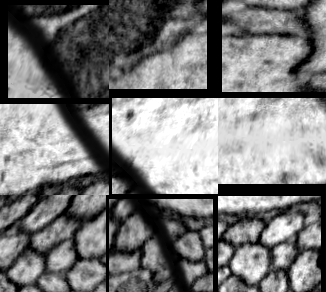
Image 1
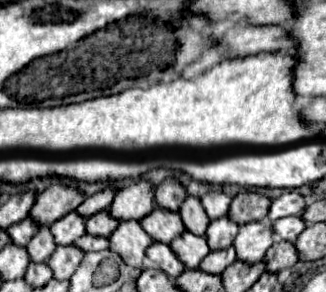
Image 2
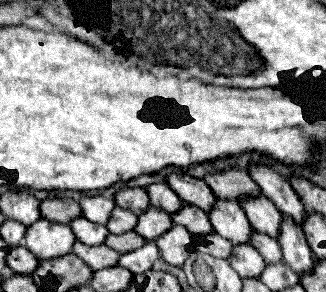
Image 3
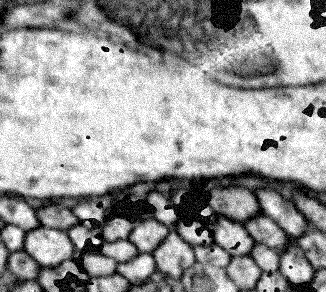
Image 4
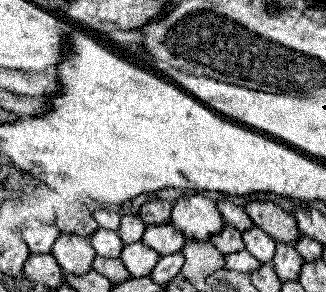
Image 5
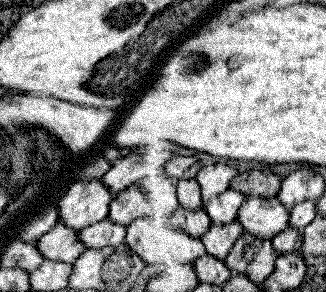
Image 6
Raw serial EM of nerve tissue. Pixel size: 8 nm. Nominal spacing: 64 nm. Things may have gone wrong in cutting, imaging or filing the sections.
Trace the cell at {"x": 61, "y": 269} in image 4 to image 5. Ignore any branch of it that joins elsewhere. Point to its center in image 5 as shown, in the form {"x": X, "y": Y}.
{"x": 92, "y": 288}

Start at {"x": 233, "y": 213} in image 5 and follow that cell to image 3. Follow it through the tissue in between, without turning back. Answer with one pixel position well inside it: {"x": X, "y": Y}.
{"x": 190, "y": 189}

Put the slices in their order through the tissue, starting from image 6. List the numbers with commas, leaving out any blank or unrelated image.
6, 3, 4, 1, 2, 5

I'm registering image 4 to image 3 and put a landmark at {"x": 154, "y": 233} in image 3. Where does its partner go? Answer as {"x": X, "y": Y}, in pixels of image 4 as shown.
{"x": 145, "y": 237}

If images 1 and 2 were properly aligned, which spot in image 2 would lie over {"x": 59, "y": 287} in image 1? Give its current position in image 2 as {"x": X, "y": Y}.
{"x": 47, "y": 270}

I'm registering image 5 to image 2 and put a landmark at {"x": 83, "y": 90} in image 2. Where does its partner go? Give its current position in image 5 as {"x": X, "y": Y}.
{"x": 244, "y": 80}

